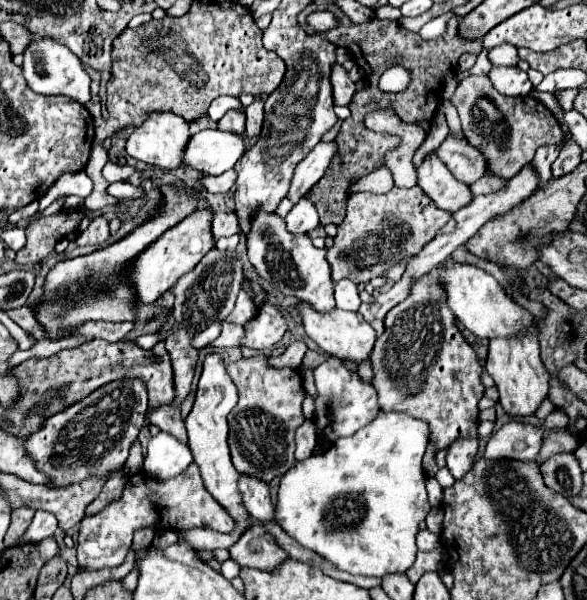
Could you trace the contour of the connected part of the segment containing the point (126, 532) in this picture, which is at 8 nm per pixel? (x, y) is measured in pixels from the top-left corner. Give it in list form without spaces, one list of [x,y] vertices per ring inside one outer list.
[[[192,463],[184,473],[168,481],[156,481],[148,473],[140,471],[128,477],[120,501],[112,501],[96,515],[88,515],[80,521],[80,531],[76,541],[80,567],[86,567],[86,569],[118,567],[132,545],[134,531],[145,527],[170,529],[176,533],[182,533],[194,527],[208,527],[220,533],[230,533],[230,529],[234,529],[234,519],[204,489],[196,463]]]

